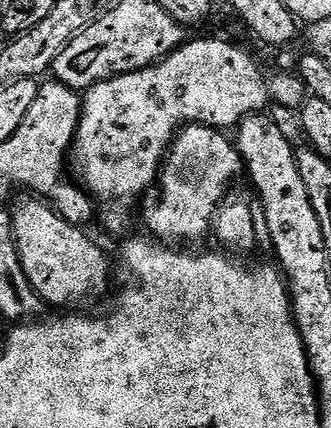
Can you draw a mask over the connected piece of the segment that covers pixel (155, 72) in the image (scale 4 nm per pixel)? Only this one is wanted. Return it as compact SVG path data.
M217 37L186 40L184 45L153 65L100 81L84 90L81 118L77 124L77 134L73 137L71 169L77 172L76 180L99 206L99 221L101 217L106 231L130 232L129 212L149 188L150 192L158 184L165 154L182 126L192 123L210 125L212 129L222 131L232 130L241 124L244 117L260 114L270 104L269 93L276 104L294 111L300 110L307 100L305 83L296 72L277 73L268 81L260 63L247 50L229 41L220 41Z

